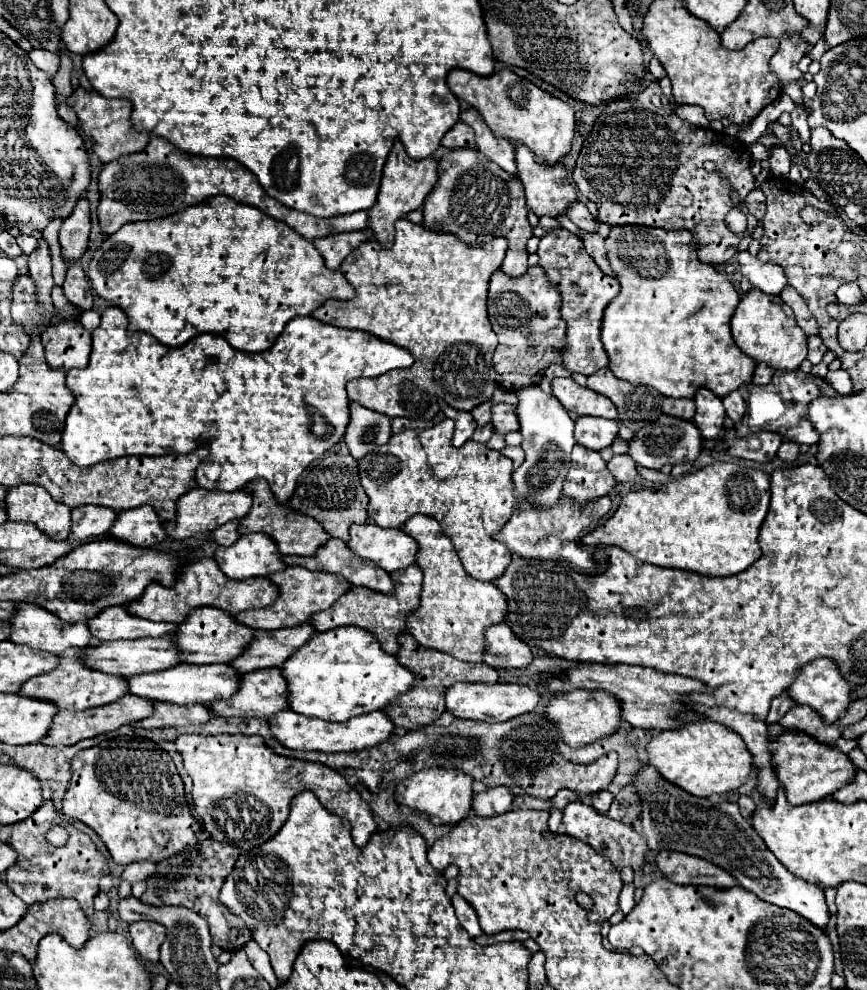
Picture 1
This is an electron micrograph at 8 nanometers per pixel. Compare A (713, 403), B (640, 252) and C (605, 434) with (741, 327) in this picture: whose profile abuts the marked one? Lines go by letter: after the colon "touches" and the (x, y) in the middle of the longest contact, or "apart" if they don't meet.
A: apart
B: touches (732, 335)
C: apart

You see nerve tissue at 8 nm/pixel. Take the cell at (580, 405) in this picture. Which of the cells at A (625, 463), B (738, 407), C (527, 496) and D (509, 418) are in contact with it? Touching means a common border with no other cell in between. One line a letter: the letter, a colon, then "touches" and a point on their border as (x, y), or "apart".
A: apart
B: apart
C: touches (560, 403)
D: apart

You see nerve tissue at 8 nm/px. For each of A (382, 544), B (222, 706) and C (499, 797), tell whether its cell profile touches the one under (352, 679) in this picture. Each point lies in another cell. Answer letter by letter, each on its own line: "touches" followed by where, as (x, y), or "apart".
A: apart
B: touches (287, 686)
C: apart

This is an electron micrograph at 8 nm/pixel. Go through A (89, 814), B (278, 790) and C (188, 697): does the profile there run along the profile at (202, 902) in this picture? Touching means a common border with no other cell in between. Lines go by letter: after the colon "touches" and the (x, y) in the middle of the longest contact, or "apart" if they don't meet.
A: touches (177, 853)
B: touches (224, 842)
C: apart

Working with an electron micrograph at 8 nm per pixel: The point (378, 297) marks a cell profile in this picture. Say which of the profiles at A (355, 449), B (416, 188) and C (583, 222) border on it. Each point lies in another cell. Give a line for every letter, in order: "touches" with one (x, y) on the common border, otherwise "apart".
A: touches (371, 408)
B: touches (393, 238)
C: apart

